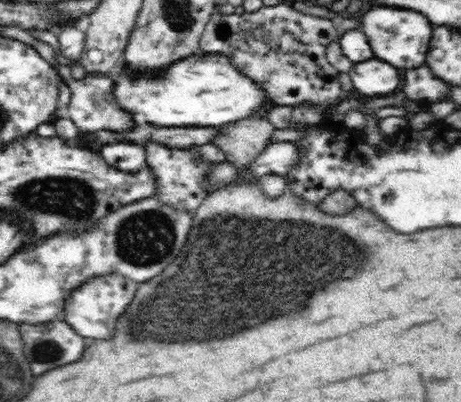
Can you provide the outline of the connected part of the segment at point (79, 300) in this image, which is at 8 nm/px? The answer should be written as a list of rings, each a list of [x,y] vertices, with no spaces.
[[[118,273],[86,278],[84,282],[80,282],[78,288],[74,287],[75,289],[70,291],[70,296],[66,294],[68,300],[63,304],[64,310],[60,318],[80,336],[91,339],[106,338],[106,334],[110,334],[110,328],[114,328],[114,320],[118,318],[118,314],[122,314],[122,306],[130,304],[130,296],[134,296],[138,285],[136,281]]]

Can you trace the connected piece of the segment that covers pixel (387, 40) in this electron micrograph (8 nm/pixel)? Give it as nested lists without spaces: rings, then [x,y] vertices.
[[[374,8],[362,16],[362,32],[368,38],[376,58],[384,62],[394,62],[398,68],[414,68],[422,66],[422,58],[426,58],[426,46],[430,42],[430,22],[420,14],[410,14],[410,10],[394,10],[394,8]]]

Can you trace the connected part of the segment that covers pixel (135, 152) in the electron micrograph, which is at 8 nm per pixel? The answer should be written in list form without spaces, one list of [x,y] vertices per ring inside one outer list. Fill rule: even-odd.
[[[108,144],[100,150],[100,156],[114,166],[114,169],[122,170],[122,172],[138,172],[142,170],[146,164],[146,153],[142,146],[134,146],[134,144]]]

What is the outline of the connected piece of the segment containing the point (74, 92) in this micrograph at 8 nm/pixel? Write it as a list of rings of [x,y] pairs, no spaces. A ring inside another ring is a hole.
[[[87,73],[83,79],[76,80],[71,74],[66,74],[65,81],[71,90],[71,101],[67,109],[79,132],[98,132],[98,130],[126,132],[136,126],[134,116],[118,106],[114,98],[115,82],[109,76]],[[118,126],[128,126],[128,128],[118,128]]]

